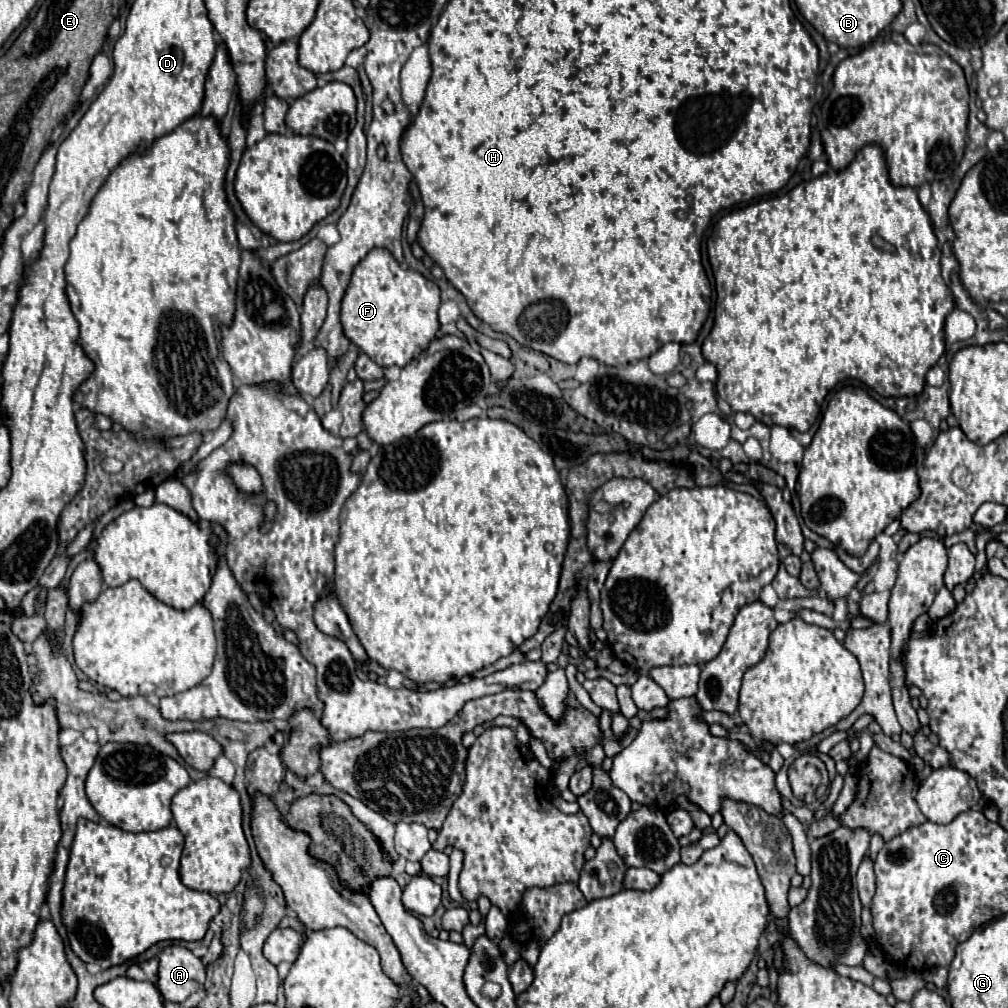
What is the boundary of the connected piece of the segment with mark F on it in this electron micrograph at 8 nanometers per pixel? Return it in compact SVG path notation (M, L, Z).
M374 249L352 273L342 301L342 327L346 337L380 367L404 367L416 359L436 337L440 289L416 271L402 269L386 249Z

